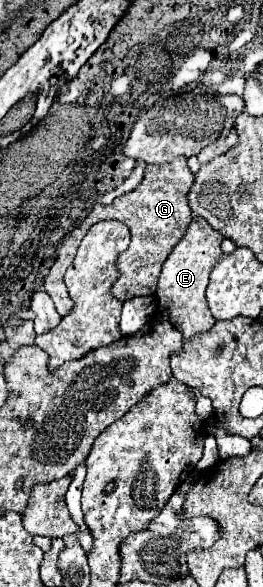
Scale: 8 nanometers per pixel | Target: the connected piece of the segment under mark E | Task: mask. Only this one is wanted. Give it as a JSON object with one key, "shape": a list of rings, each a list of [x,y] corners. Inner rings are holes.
{"shape":[[[192,218],[182,240],[176,244],[176,248],[162,266],[162,274],[156,290],[156,302],[158,302],[156,318],[174,322],[176,328],[184,334],[184,340],[190,340],[198,332],[206,332],[206,328],[214,324],[204,292],[206,292],[206,280],[210,276],[210,268],[214,266],[214,260],[222,254],[220,250],[222,240],[224,240],[222,234],[214,230],[206,220]]]}

